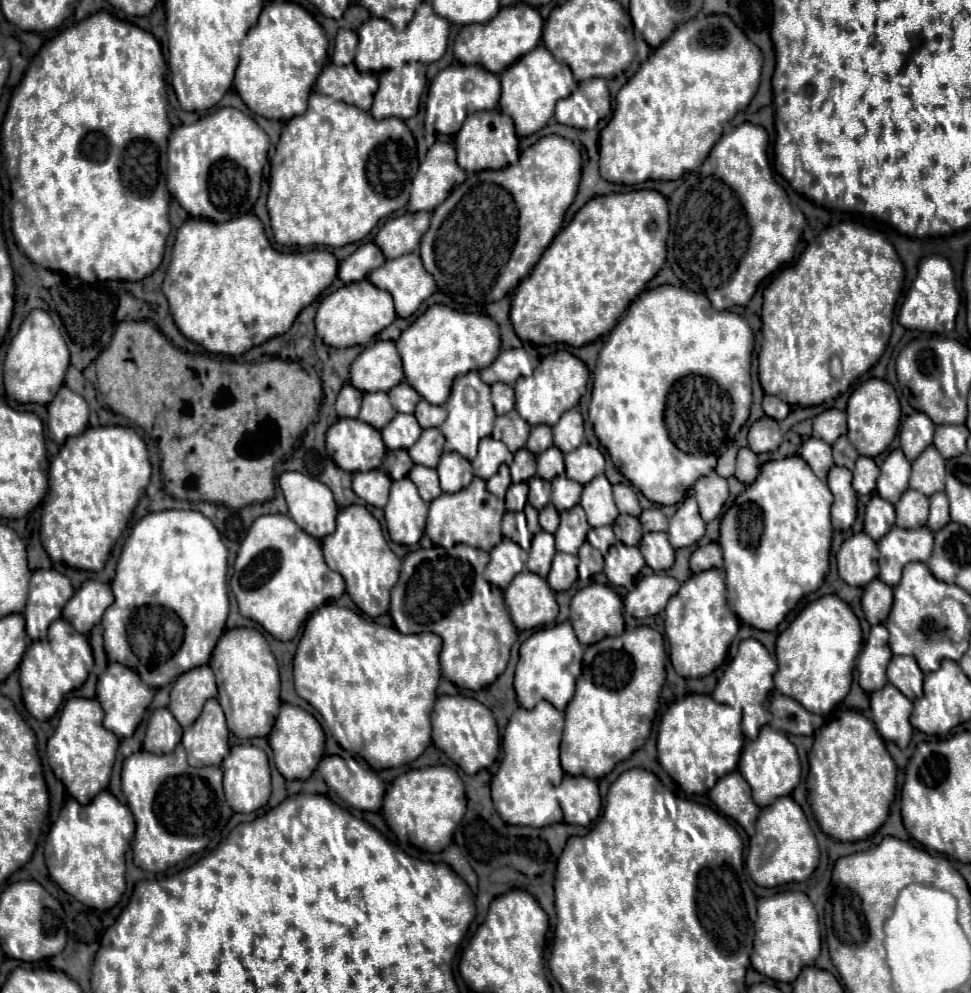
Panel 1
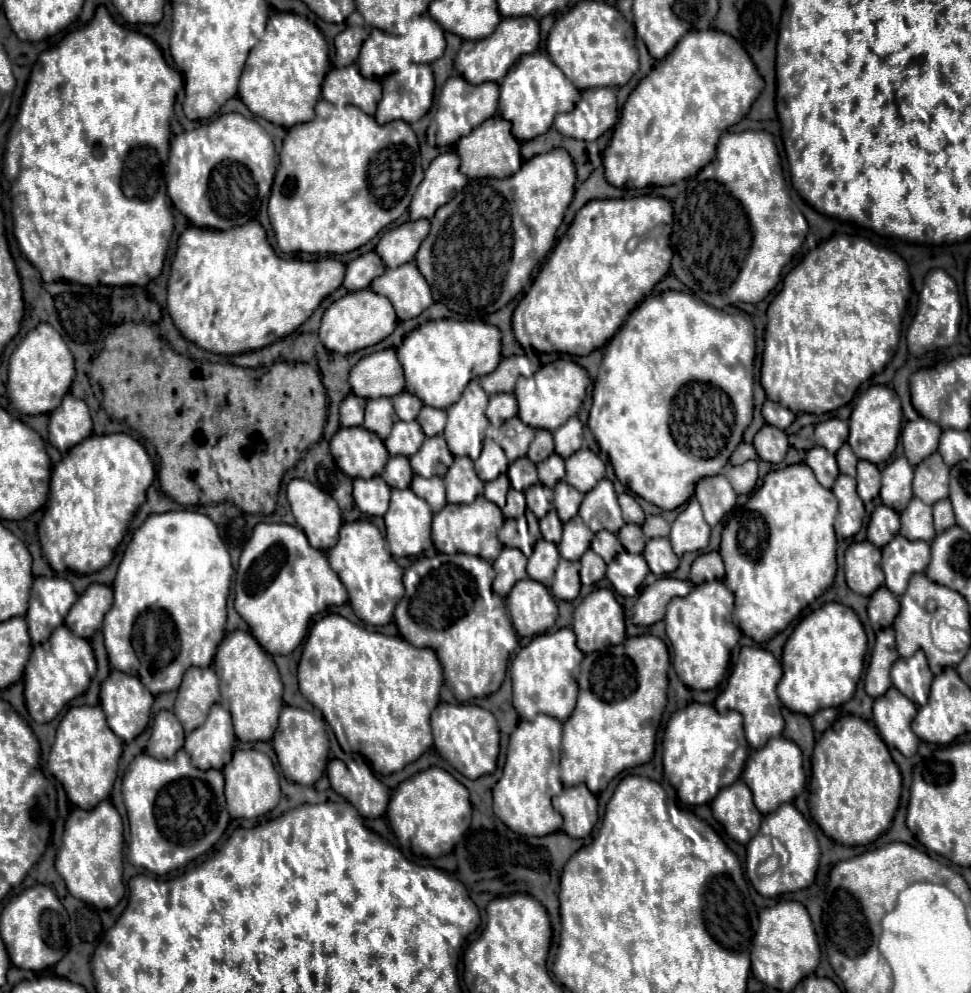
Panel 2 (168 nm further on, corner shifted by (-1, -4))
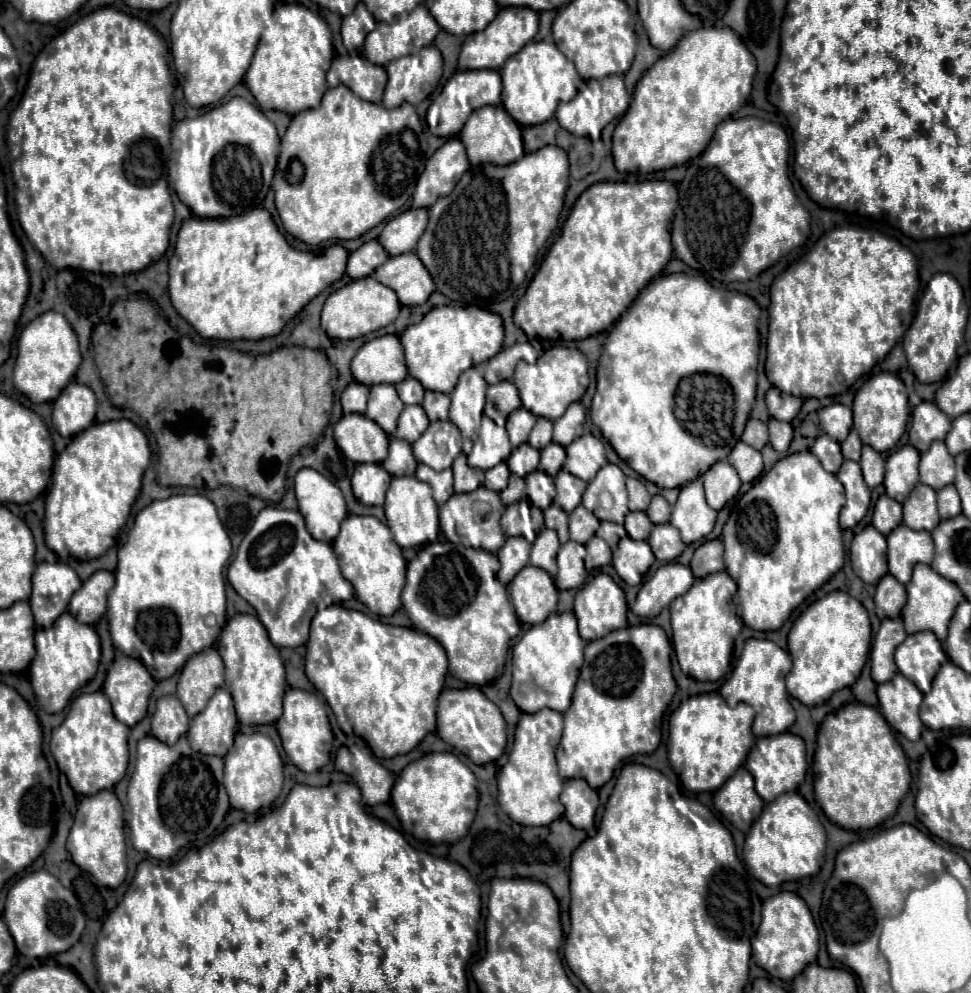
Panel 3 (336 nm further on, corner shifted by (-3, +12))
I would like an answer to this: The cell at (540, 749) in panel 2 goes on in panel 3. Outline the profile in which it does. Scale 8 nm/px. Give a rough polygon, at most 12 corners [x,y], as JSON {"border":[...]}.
{"border":[[521,714],[497,776],[499,806],[545,826],[559,802],[563,714]]}

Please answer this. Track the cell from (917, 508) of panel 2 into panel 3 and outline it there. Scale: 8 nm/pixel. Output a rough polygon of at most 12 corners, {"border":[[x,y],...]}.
{"border":[[915,484],[903,502],[903,524],[933,530],[937,494]]}

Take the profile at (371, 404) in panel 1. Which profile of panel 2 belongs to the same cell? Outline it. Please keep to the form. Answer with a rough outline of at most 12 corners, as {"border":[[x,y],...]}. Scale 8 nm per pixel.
{"border":[[389,398],[367,400],[363,428],[385,440],[397,416]]}

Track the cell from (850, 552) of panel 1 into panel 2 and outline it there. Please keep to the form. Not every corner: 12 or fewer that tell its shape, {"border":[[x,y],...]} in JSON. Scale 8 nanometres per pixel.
{"border":[[871,542],[845,552],[847,586],[871,596],[883,586],[881,552]]}

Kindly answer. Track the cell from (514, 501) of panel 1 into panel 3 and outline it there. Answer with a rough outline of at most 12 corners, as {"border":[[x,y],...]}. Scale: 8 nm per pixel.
{"border":[[511,474],[509,485],[501,492],[503,504],[525,496],[525,480]]}

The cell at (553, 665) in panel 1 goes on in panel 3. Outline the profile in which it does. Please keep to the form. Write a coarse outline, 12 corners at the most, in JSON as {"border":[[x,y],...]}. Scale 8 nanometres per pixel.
{"border":[[573,612],[511,650],[519,710],[565,712],[585,644]]}

